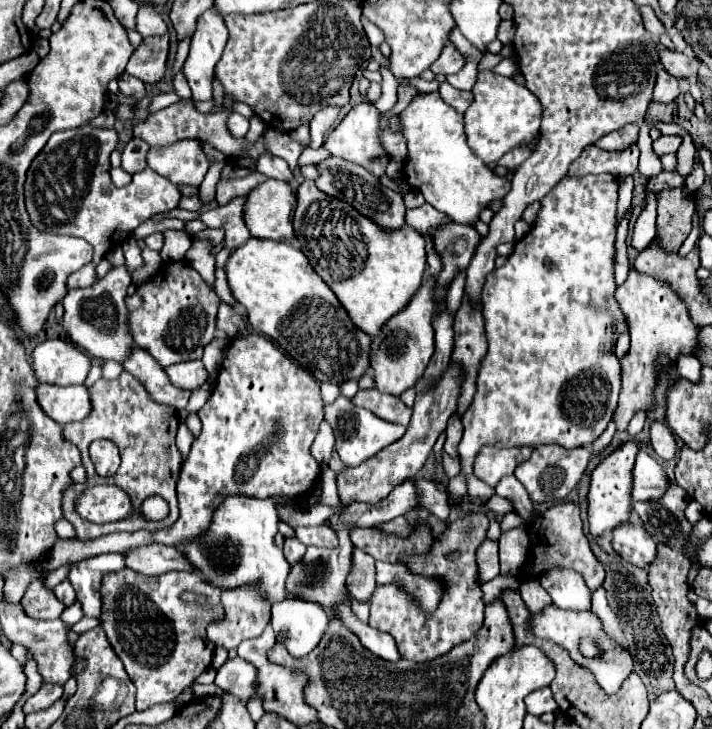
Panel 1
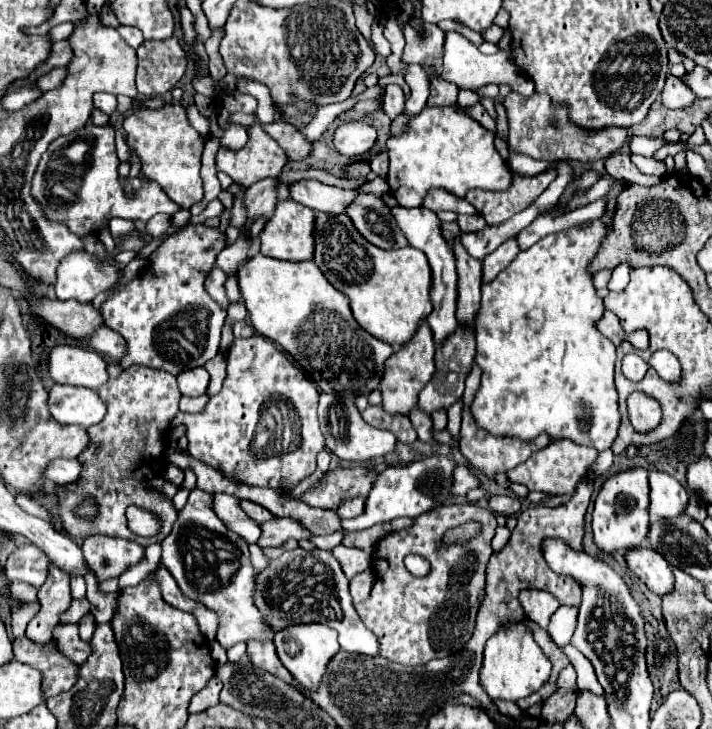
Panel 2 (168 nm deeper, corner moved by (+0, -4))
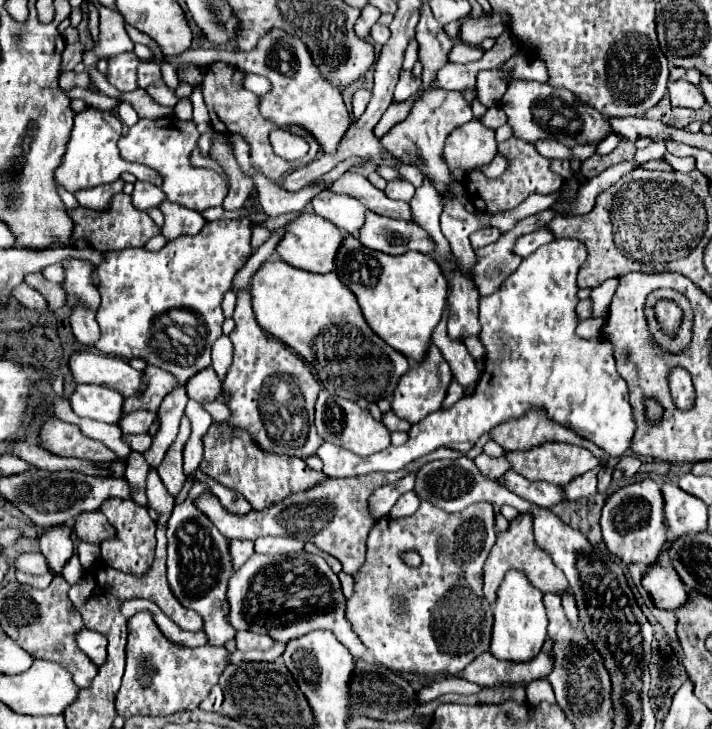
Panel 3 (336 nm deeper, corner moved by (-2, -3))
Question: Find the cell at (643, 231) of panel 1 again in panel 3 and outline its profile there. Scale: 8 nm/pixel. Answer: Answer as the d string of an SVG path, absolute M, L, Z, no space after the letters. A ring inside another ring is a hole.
M612 278L612 280L602 282L596 290L590 292L592 318L602 318L608 312L608 306L610 306L610 300L612 300L612 296L616 292L616 286L618 286L618 280Z

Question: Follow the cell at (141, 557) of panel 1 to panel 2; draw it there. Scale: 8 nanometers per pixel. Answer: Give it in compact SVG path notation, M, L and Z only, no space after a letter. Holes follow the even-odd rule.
M102 535L84 539L82 551L98 581L120 577L128 567L140 563L144 557L144 547L136 541Z

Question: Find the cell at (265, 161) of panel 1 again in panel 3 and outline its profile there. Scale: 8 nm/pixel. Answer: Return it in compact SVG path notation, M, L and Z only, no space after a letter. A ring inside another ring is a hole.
M322 192L312 200L312 210L330 220L338 230L342 230L344 234L350 234L354 238L358 238L360 228L364 226L364 214L366 208L352 200L352 196L340 196L340 194L332 194L332 192Z

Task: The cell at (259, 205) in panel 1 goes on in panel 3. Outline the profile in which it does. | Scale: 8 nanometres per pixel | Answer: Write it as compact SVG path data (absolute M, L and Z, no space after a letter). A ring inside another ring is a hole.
M304 212L294 222L288 224L288 232L284 240L278 244L276 254L294 268L316 274L328 274L336 270L336 254L342 242L344 242L344 234L334 224L328 224L328 220L316 216L314 212Z

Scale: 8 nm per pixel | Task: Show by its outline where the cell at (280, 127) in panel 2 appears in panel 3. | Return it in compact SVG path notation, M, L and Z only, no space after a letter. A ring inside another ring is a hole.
M212 62L208 68L206 68L206 74L204 74L204 80L202 80L202 96L204 96L204 102L208 106L208 112L210 112L210 120L212 120L212 128L216 132L222 132L222 134L240 134L246 138L246 142L250 144L250 158L252 158L252 166L262 170L272 182L280 180L282 176L290 174L292 170L296 168L302 168L304 164L312 162L318 152L320 152L320 144L316 142L316 138L312 134L308 134L304 128L300 126L290 126L288 130L304 136L310 144L310 152L302 158L302 160L294 160L294 162L288 162L284 158L278 158L274 152L272 152L272 146L270 146L270 140L268 140L268 134L276 128L274 122L266 120L264 116L256 114L256 106L260 106L260 98L256 94L252 94L250 90L244 88L244 76L246 72L232 66L232 64L226 64L226 62Z

